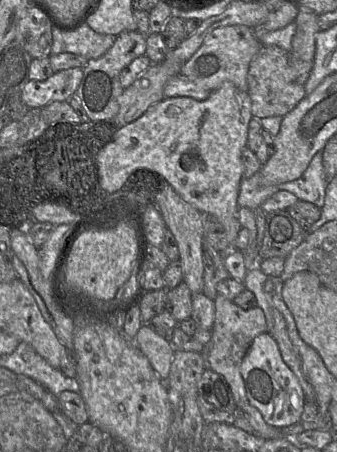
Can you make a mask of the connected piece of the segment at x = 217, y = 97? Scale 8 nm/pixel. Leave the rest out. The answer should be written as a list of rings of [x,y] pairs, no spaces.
[[[224,82],[202,101],[187,96],[164,98],[151,105],[135,121],[120,127],[113,140],[99,151],[97,165],[100,184],[107,192],[114,193],[134,170],[144,168],[156,171],[186,202],[202,214],[215,216],[223,225],[226,237],[234,248],[234,242],[242,229],[238,212],[238,196],[243,179],[242,151],[247,147],[248,127],[252,118],[248,92],[238,89],[231,82]]]

